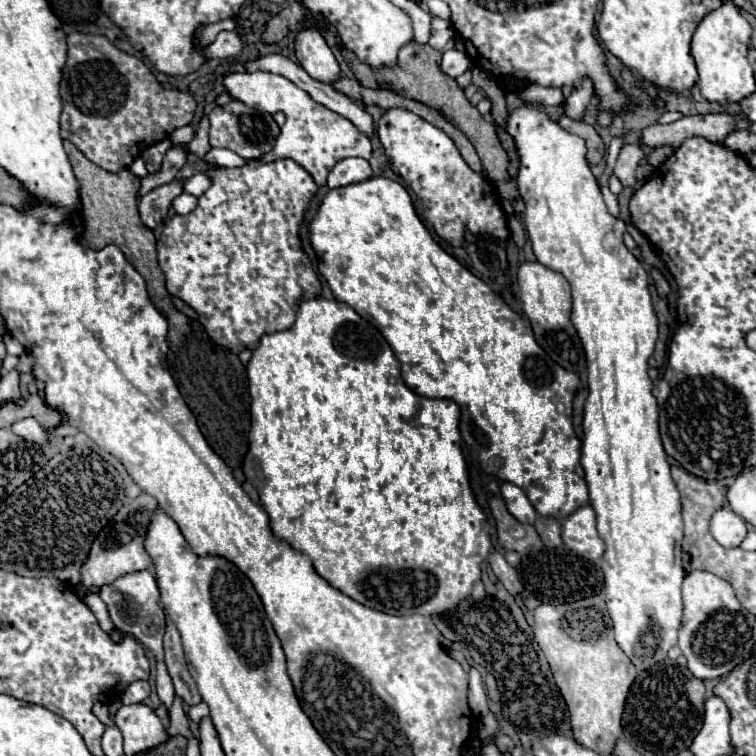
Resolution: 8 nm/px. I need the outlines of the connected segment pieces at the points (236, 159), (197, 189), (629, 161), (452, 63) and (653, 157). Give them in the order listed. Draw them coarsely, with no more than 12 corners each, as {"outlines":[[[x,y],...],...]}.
{"outlines":[[[225,148],[209,150],[205,160],[229,168],[245,164],[241,156]],[[205,174],[183,180],[185,194],[201,196],[209,188]],[[641,144],[621,148],[613,172],[623,186],[635,184]],[[459,50],[443,52],[441,70],[457,78],[471,68],[471,60]],[[670,146],[656,148],[647,156],[658,168],[673,152]]]}

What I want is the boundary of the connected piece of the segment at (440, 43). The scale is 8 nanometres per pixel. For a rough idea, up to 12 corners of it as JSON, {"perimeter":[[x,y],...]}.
{"perimeter":[[431,22],[429,46],[443,52],[455,36],[451,22]]}

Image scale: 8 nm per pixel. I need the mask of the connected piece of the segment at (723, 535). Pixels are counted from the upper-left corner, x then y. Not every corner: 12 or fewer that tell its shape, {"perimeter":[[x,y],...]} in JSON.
{"perimeter":[[729,506],[711,516],[711,534],[735,548],[747,536],[747,522]]}

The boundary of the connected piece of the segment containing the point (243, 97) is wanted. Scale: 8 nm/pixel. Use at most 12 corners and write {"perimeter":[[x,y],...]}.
{"perimeter":[[233,72],[225,90],[287,122],[261,160],[291,158],[317,182],[371,142],[347,118],[271,72]]}

